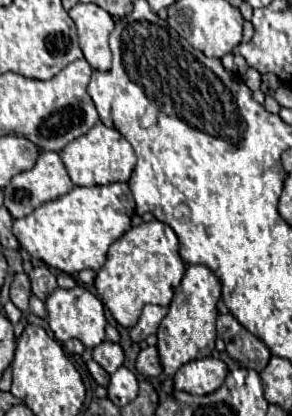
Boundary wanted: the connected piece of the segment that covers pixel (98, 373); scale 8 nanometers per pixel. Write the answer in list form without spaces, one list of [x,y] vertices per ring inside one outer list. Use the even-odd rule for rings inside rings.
[[[85,351],[85,353],[83,353],[83,359],[85,359],[85,363],[87,363],[87,367],[89,367],[91,375],[93,375],[93,379],[95,379],[101,387],[107,387],[107,385],[109,385],[109,373],[107,373],[99,363],[95,363],[95,361],[91,359],[91,351]]]

